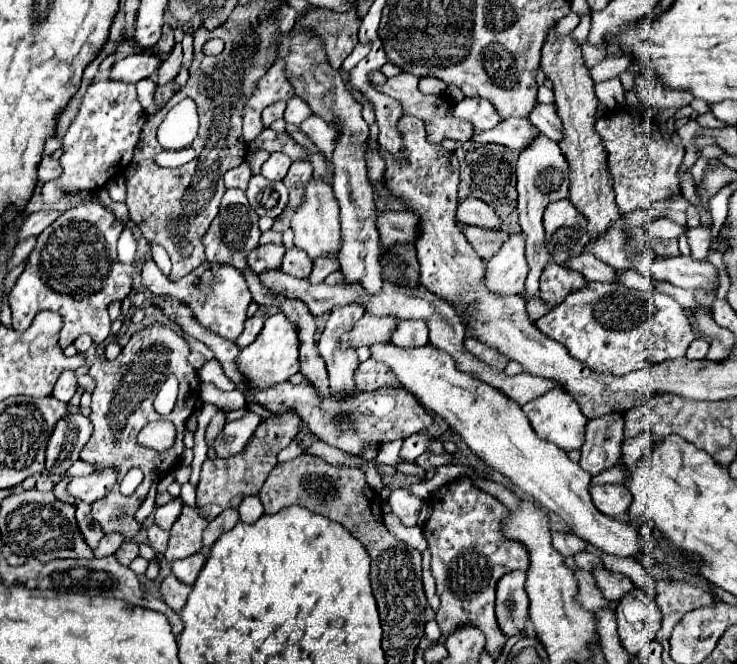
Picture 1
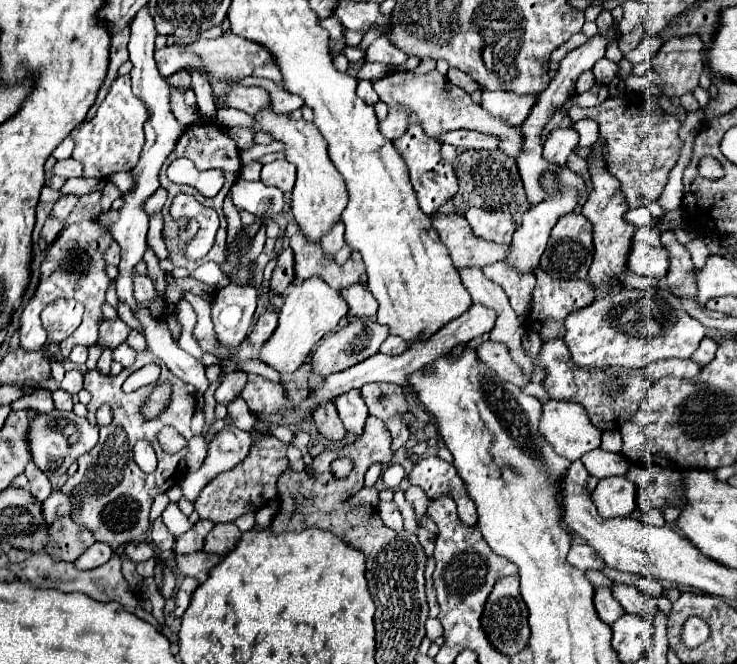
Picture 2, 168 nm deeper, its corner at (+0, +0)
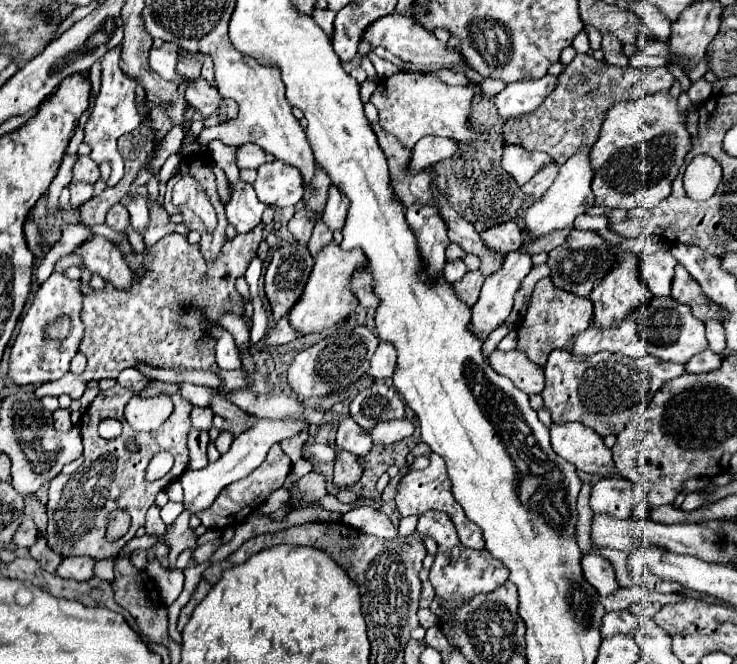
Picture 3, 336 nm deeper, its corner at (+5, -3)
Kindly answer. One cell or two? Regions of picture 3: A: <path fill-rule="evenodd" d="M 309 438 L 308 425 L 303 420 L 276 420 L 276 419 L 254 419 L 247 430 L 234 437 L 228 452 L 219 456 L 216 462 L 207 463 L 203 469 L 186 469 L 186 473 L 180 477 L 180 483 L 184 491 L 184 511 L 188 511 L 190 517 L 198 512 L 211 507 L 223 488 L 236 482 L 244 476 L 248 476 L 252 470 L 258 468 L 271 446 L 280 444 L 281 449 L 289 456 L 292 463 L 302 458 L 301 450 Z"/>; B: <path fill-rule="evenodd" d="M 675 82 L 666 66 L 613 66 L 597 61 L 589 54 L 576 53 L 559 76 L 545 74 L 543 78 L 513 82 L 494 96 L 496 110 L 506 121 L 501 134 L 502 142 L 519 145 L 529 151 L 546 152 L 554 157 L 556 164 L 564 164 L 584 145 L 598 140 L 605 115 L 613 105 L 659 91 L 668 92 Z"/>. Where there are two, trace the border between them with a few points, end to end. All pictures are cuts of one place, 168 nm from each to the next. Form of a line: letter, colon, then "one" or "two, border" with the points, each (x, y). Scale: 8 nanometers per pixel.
A: two, border (307, 429), (304, 428), (297, 431), (283, 439), (280, 443)
B: two, border (558, 76), (555, 87), (532, 111), (511, 116), (506, 121)

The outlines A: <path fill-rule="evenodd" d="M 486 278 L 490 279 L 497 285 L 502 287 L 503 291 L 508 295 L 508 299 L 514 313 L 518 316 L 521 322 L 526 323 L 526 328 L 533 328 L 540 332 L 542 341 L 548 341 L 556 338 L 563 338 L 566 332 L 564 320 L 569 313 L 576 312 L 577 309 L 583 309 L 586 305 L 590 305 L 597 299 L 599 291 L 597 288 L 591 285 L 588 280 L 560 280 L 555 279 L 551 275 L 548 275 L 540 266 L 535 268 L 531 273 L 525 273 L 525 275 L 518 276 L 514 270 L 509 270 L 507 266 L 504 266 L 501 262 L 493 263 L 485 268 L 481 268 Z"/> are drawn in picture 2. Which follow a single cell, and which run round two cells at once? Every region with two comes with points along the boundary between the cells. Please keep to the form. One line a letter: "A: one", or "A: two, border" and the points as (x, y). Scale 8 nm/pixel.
A: two, border (534, 271), (535, 283), (532, 291), (531, 308), (528, 311), (526, 322)

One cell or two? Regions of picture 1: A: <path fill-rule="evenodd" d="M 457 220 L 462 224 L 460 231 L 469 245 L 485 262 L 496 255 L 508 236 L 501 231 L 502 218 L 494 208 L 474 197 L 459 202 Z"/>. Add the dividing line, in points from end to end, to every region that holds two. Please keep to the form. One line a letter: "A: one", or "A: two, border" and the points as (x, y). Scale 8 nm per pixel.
A: two, border (462, 225), (481, 227), (500, 230)

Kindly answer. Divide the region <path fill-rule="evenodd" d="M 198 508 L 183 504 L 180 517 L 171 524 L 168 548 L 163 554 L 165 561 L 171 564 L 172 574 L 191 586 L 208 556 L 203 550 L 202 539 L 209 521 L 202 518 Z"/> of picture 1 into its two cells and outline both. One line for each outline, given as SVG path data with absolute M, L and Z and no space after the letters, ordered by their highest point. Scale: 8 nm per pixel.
M183 504L183 509L178 520L171 524L169 529L168 548L163 554L166 562L186 559L198 552L203 552L203 531L208 525L207 520L199 514L198 506L189 507Z
M203 551L191 555L191 557L186 557L186 559L172 561L172 574L174 574L178 580L186 583L186 585L193 586L193 583L195 583L198 578L198 574L200 574L200 571L204 568L207 556L208 553Z

